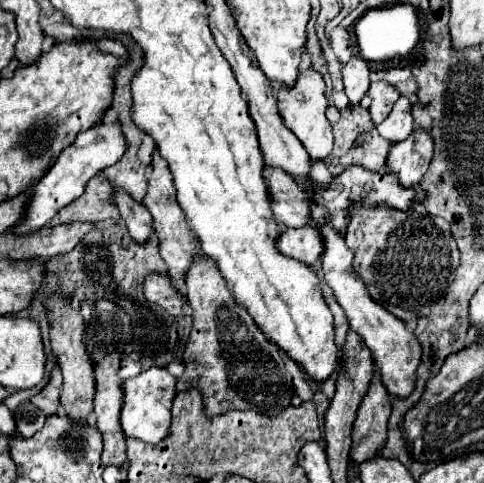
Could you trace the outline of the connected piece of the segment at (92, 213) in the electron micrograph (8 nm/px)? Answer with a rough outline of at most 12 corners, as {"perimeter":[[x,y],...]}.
{"perimeter":[[98,173],[60,223],[120,221],[112,185]]}

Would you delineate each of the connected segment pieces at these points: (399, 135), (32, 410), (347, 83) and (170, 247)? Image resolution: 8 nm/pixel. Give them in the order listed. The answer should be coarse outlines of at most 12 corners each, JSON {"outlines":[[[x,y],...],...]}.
{"outlines":[[[408,97],[394,103],[378,133],[392,143],[404,141],[412,133]],[[32,403],[14,411],[16,431],[32,437],[44,427],[46,415]],[[352,55],[342,69],[344,91],[358,103],[370,87],[370,67]],[[158,151],[144,205],[172,281],[198,249]]]}

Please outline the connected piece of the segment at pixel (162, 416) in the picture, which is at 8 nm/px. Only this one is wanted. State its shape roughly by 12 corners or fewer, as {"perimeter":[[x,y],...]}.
{"perimeter":[[150,367],[124,381],[122,429],[144,443],[170,435],[176,379]]}

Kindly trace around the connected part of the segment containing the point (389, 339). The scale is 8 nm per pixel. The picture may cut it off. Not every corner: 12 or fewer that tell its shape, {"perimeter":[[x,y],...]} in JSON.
{"perimeter":[[312,207],[324,237],[322,271],[362,335],[384,387],[414,391],[422,345],[372,301],[352,251]]}

